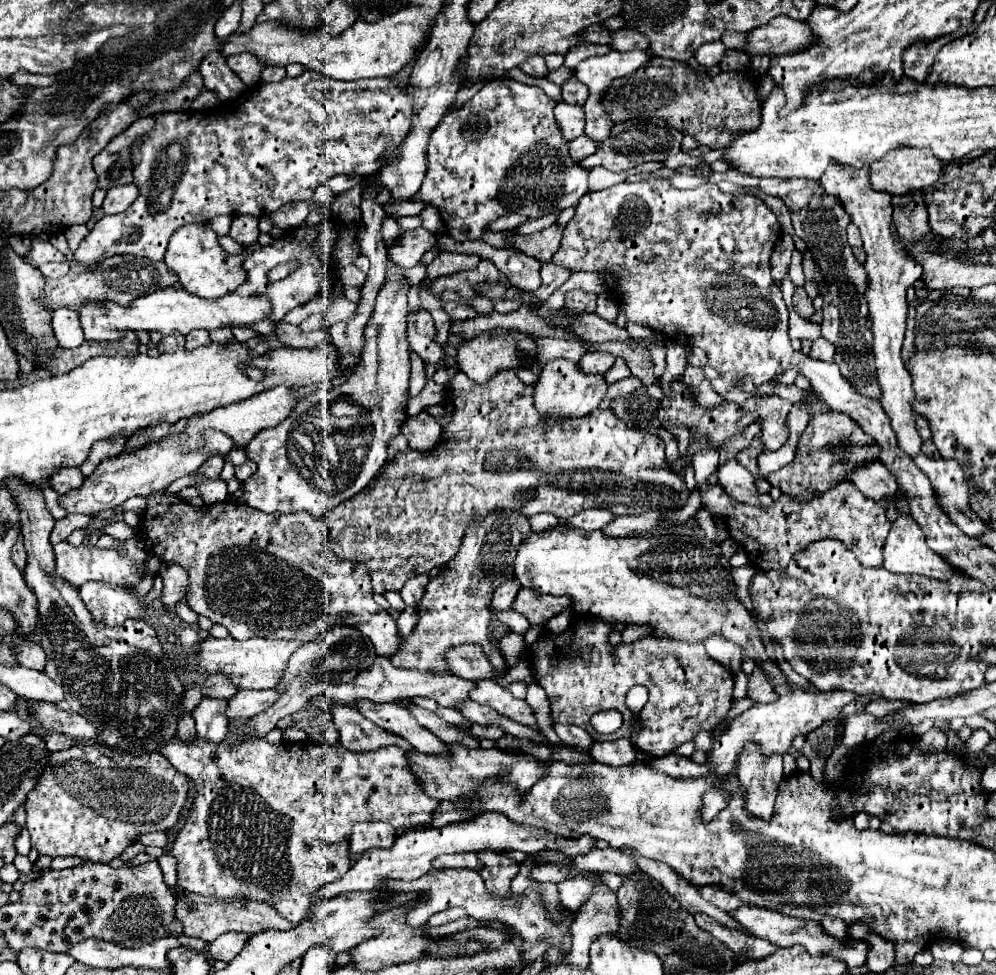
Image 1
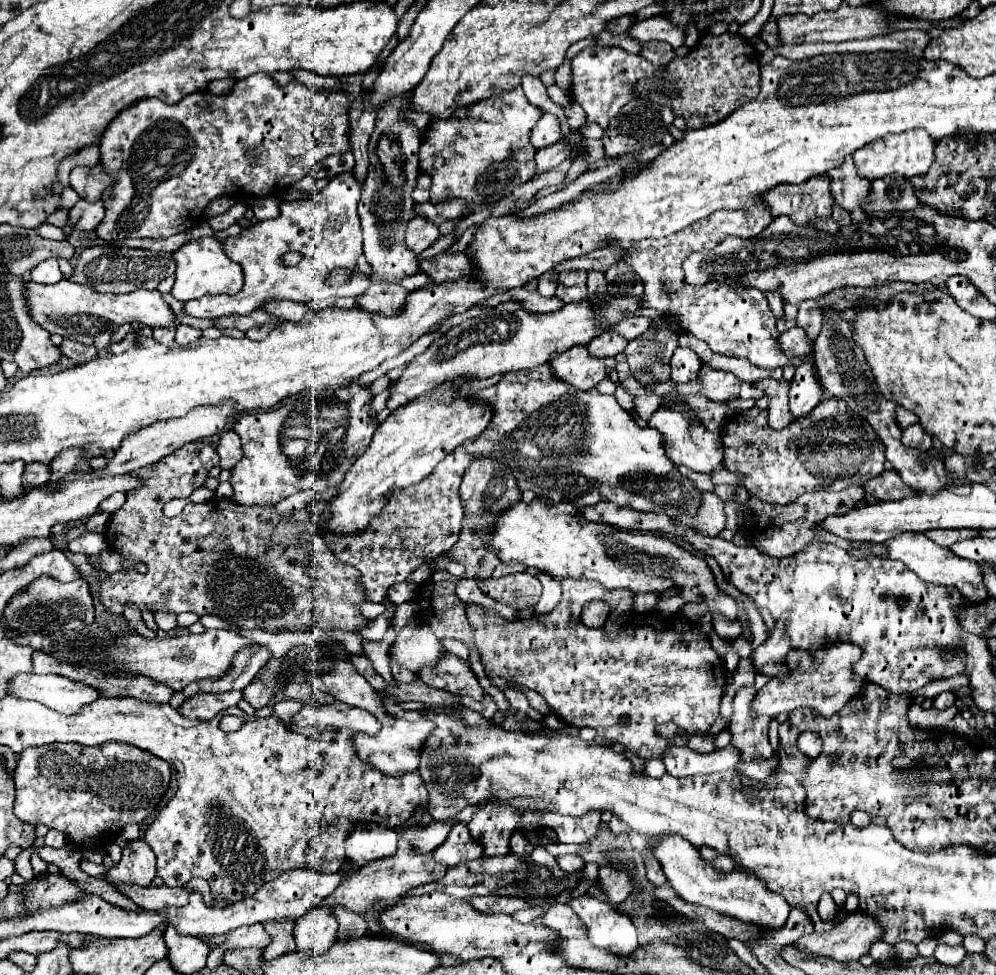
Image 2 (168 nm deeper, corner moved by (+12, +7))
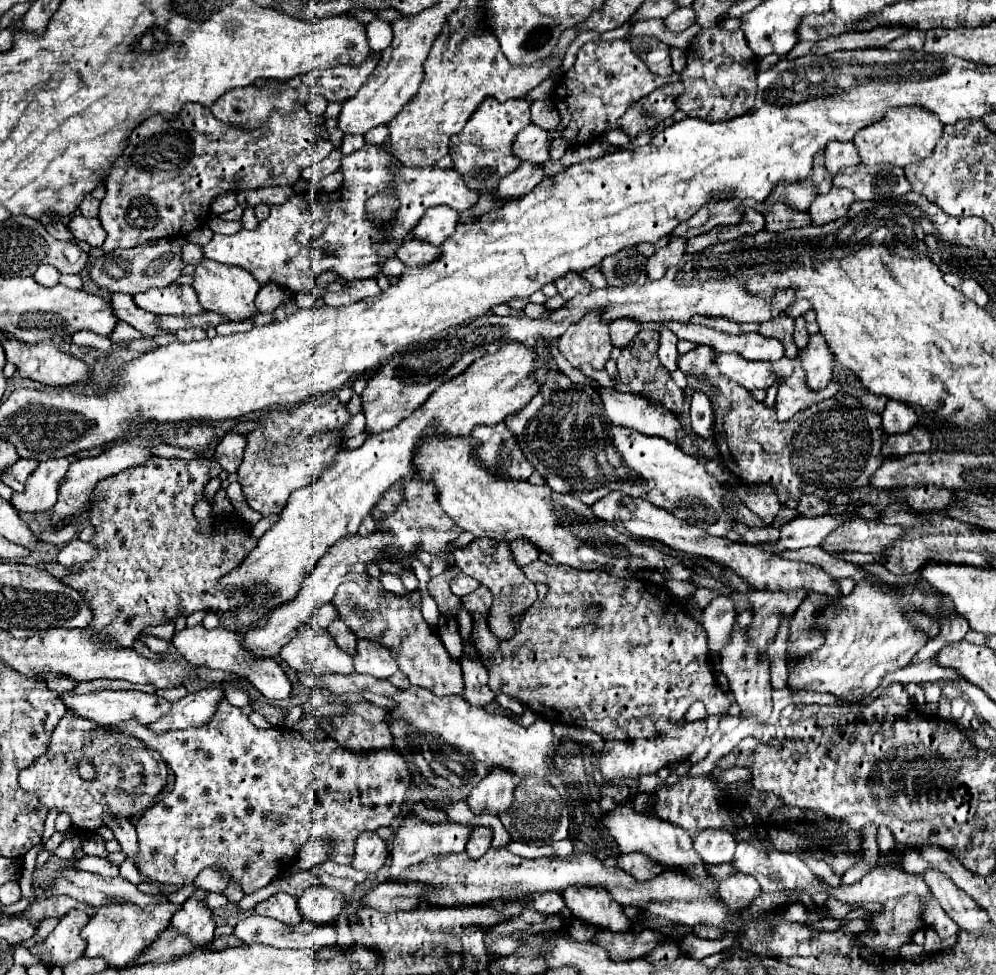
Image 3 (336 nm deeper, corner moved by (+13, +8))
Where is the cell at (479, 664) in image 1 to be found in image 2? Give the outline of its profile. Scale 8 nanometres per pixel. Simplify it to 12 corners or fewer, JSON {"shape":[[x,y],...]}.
{"shape":[[425,623],[405,627],[391,655],[413,673],[435,667],[443,645]]}

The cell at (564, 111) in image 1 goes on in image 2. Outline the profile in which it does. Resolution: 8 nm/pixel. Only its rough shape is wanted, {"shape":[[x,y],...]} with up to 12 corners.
{"shape":[[543,113],[531,131],[535,149],[553,145],[563,137],[561,121]]}

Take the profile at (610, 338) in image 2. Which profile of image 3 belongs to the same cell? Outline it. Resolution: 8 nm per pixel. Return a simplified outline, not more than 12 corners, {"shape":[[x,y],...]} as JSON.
{"shape":[[630,318],[610,324],[612,344],[624,348],[640,324]]}

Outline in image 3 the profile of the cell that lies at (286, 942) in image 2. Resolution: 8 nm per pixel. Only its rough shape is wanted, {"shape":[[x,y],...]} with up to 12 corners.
{"shape":[[278,892],[254,906],[256,914],[300,924],[298,898]]}

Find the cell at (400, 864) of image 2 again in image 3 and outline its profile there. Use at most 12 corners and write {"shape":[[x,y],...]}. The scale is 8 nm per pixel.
{"shape":[[406,816],[392,842],[390,880],[422,860],[462,852],[472,826]]}

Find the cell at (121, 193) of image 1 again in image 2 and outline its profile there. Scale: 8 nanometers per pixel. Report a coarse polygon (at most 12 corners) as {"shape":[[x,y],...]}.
{"shape":[[103,199],[77,201],[71,223],[83,231],[95,229],[105,215]]}

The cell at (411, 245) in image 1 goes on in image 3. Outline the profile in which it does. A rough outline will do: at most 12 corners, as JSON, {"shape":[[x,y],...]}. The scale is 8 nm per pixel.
{"shape":[[428,208],[412,236],[442,246],[454,234],[460,214]]}

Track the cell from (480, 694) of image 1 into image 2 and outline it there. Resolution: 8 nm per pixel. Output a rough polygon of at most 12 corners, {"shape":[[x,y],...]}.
{"shape":[[443,655],[437,667],[419,677],[435,689],[487,697],[475,673],[455,655]]}

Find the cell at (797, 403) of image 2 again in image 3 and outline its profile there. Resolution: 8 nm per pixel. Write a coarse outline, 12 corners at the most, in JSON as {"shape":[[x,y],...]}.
{"shape":[[810,334],[800,352],[808,386],[822,390],[832,380],[832,352],[822,334]]}

